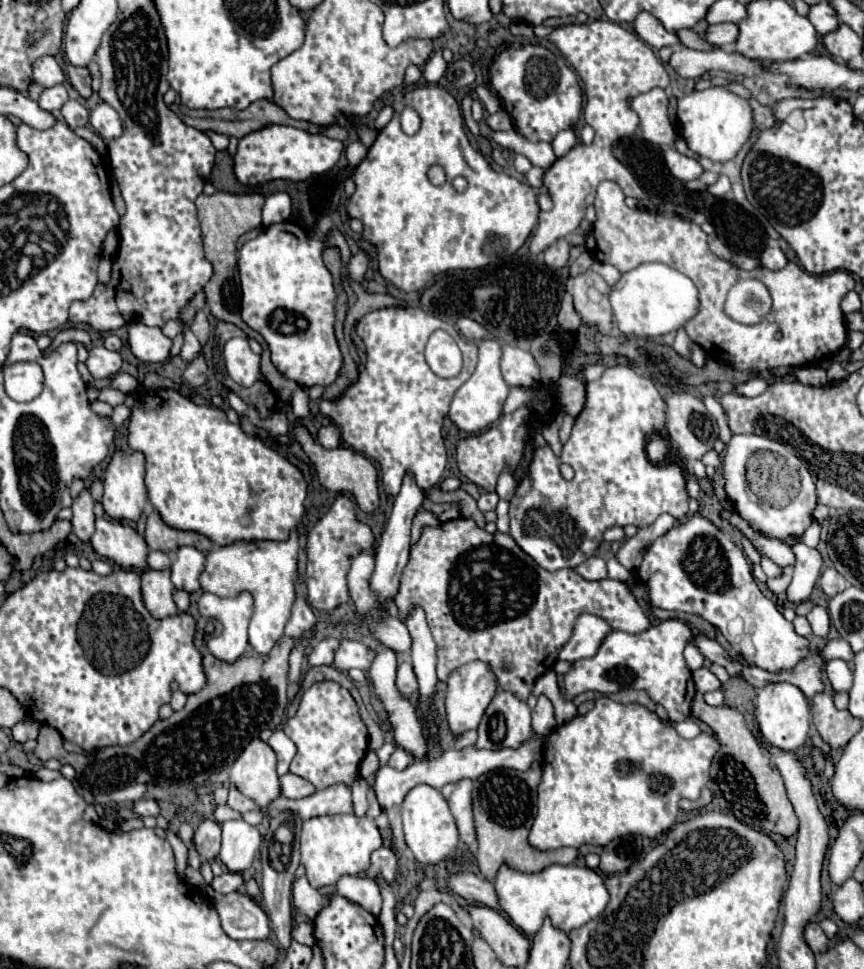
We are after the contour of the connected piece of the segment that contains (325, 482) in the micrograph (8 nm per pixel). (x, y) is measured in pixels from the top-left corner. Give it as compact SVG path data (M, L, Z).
M296 427L294 437L302 445L302 449L310 457L310 461L314 463L322 487L326 487L328 491L336 491L336 493L350 493L354 497L354 501L358 503L358 507L366 513L372 513L378 509L378 505L380 505L378 473L376 473L376 467L364 455L360 455L354 449L344 449L344 447L324 449L324 447L320 447L320 443L316 443L316 439L312 439L312 435L304 427Z

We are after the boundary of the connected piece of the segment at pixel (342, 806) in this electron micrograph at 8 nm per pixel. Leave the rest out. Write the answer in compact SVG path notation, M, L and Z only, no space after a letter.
M332 785L322 791L316 791L310 797L304 799L284 799L278 797L274 803L270 803L268 809L292 809L296 811L302 819L318 817L318 815L334 815L334 813L352 813L354 803L352 803L352 791L348 785Z

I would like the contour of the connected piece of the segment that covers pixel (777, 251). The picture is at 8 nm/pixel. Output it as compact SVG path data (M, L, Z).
M766 247L766 249L760 253L760 261L762 261L764 267L768 267L768 269L772 269L772 271L776 271L776 269L780 269L780 267L784 267L784 265L788 263L788 259L786 259L786 255L782 253L780 247L774 247L774 249Z

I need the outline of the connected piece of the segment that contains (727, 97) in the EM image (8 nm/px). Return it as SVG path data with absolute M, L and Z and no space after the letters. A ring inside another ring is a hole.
M710 87L704 91L692 91L690 95L678 101L678 121L682 127L682 137L692 151L700 157L708 157L712 161L730 161L742 149L742 145L750 139L754 129L752 107L746 99L728 91L726 87Z

